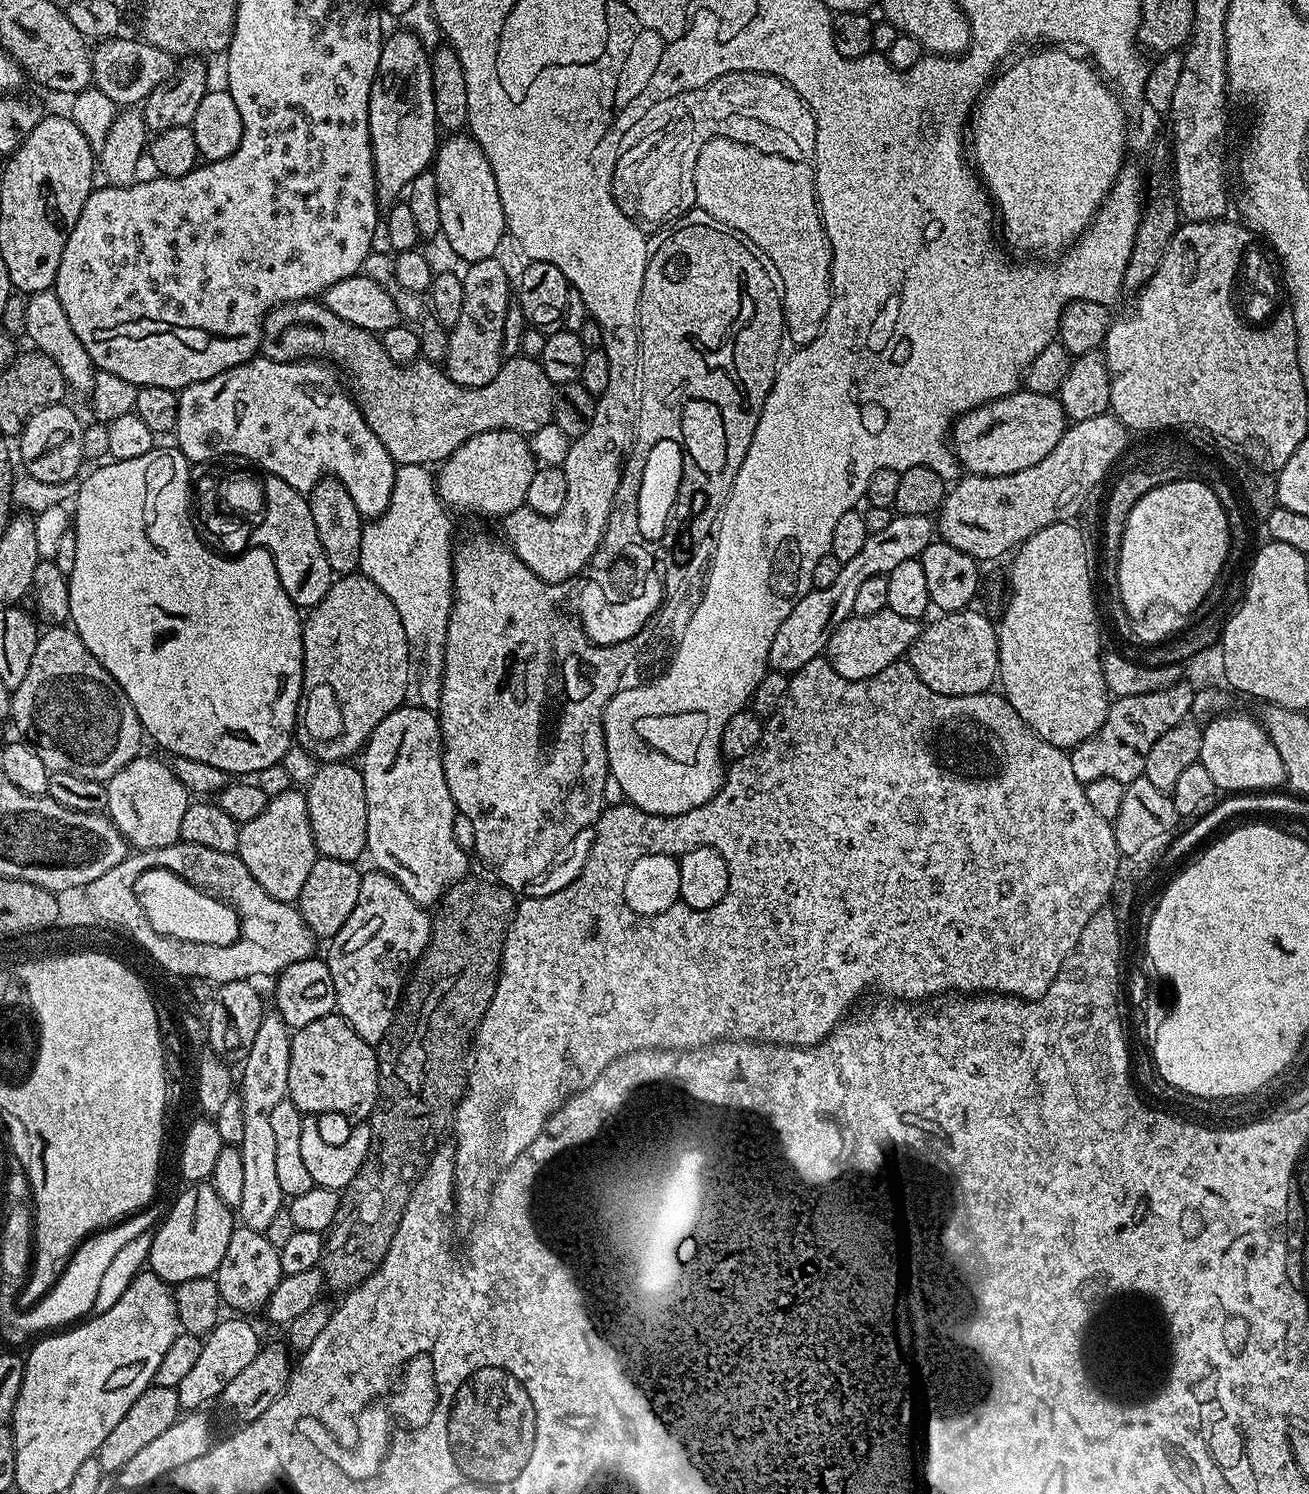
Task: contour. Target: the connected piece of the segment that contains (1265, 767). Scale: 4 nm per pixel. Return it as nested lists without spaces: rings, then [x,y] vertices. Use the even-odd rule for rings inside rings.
[[[1232,715],[1211,717],[1203,725],[1199,764],[1206,766],[1207,772],[1214,777],[1217,789],[1225,793],[1256,794],[1261,790],[1276,790],[1268,788],[1283,785],[1285,778],[1282,758],[1278,758],[1274,742],[1270,742],[1259,719]]]

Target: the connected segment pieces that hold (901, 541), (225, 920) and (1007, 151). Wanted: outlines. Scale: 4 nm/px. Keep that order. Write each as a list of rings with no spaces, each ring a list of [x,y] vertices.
[[[922,514],[893,515],[890,526],[883,530],[868,533],[866,546],[850,562],[840,565],[838,578],[830,582],[825,588],[813,588],[790,610],[789,616],[778,626],[778,634],[774,634],[774,642],[770,642],[768,655],[769,669],[791,674],[802,670],[806,662],[821,659],[822,653],[827,649],[830,638],[838,626],[852,615],[854,598],[858,598],[858,589],[862,582],[871,576],[883,576],[894,566],[902,562],[910,562],[920,557],[922,550],[930,546],[934,539],[934,520],[932,516]]]
[[[166,871],[162,875],[153,875],[151,880],[143,880],[142,878],[135,880],[134,888],[129,889],[128,892],[133,892],[133,900],[136,903],[136,912],[140,912],[140,920],[144,920],[144,924],[148,924],[148,928],[152,928],[152,932],[156,932],[156,936],[160,936],[160,940],[168,940],[168,934],[176,934],[176,936],[182,936],[189,941],[203,941],[204,943],[226,944],[226,942],[239,940],[240,918],[232,905],[185,882],[181,876],[174,875],[172,871]]]
[[[1040,47],[1044,48],[1038,49],[1037,52],[1028,52],[1025,56],[1018,57],[1019,55],[1017,55],[1007,65],[1009,68],[1004,73],[1001,71],[980,93],[970,117],[970,160],[979,175],[980,183],[983,184],[985,192],[988,193],[995,211],[998,213],[999,223],[1000,220],[1004,223],[1005,241],[1003,240],[1003,243],[1013,253],[1015,253],[1014,251],[1037,252],[1040,255],[1037,257],[1052,258],[1071,248],[1083,232],[1092,225],[1093,218],[1103,206],[1104,199],[1110,194],[1110,190],[1116,184],[1117,178],[1125,167],[1124,147],[1126,140],[1124,138],[1124,124],[1120,124],[1120,108],[1116,108],[1116,100],[1112,100],[1112,96],[1108,96],[1108,92],[1104,92],[1103,86],[1096,84],[1100,73],[1096,71],[1095,67],[1087,59],[1084,61],[1079,60],[1076,56],[1071,56],[1068,53],[1071,51],[1065,50],[1063,47]]]

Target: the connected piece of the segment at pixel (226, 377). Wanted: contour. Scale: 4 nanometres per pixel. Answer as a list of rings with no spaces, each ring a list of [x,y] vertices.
[[[253,358],[247,360],[245,364],[239,364],[222,374],[218,374],[214,378],[190,385],[189,388],[183,389],[178,397],[177,420],[174,429],[176,441],[174,441],[174,444],[178,451],[192,464],[201,464],[215,456],[241,456],[242,458],[250,458],[250,462],[254,462],[260,468],[265,468],[270,474],[282,478],[282,482],[294,486],[294,490],[305,494],[311,492],[313,486],[320,480],[325,479],[325,477],[335,478],[335,480],[342,482],[346,486],[350,498],[354,498],[354,506],[358,506],[361,517],[375,518],[381,516],[386,510],[386,506],[390,506],[390,494],[394,490],[394,478],[396,477],[398,465],[396,461],[390,458],[386,446],[382,446],[382,442],[378,442],[378,434],[374,434],[374,430],[370,430],[366,418],[360,413],[360,405],[350,395],[341,373],[331,363],[321,362],[316,358],[301,358],[288,362],[278,362],[267,358]]]

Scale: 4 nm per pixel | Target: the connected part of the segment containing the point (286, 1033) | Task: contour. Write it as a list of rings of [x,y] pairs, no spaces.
[[[265,1015],[262,1026],[258,1030],[258,1038],[254,1038],[254,1046],[250,1046],[248,1055],[242,1061],[244,1073],[241,1076],[239,1073],[238,1076],[238,1095],[244,1104],[244,1133],[242,1134],[242,1142],[238,1145],[242,1154],[242,1166],[244,1167],[244,1193],[238,1209],[238,1220],[243,1227],[255,1232],[264,1233],[266,1226],[270,1226],[274,1214],[282,1211],[286,1204],[286,1197],[282,1185],[278,1183],[278,1173],[274,1166],[276,1162],[275,1143],[274,1130],[270,1127],[270,1112],[274,1110],[274,1106],[278,1106],[278,1102],[286,1099],[288,1094],[291,1045],[292,1032],[288,1025],[280,1019],[279,1015]]]

